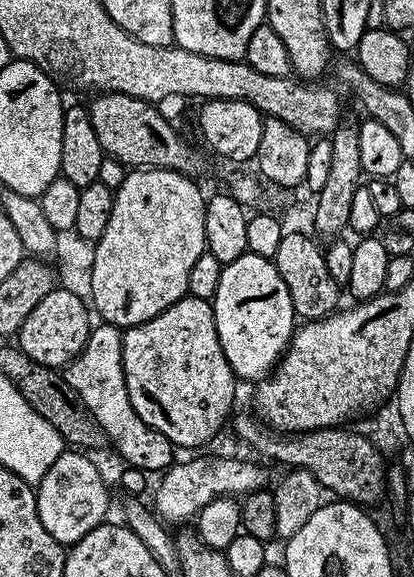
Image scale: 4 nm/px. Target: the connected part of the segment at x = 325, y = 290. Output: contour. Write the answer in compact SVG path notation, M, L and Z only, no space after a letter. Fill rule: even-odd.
M313 234L284 235L283 240L279 240L275 256L271 259L279 276L283 276L283 284L287 284L287 292L291 292L294 315L305 322L325 318L342 305L343 287L331 276L322 243L319 244L316 240L318 241Z

